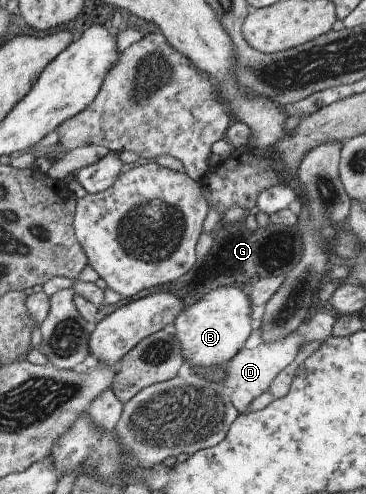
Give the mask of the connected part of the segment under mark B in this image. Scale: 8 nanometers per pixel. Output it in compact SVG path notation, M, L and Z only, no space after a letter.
M235 285L219 287L177 316L173 335L179 339L183 361L189 363L191 369L224 365L242 350L251 333L252 307L247 290L248 288L241 290Z

